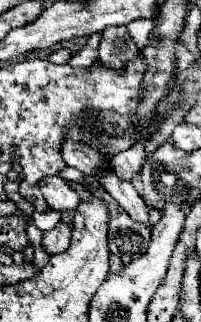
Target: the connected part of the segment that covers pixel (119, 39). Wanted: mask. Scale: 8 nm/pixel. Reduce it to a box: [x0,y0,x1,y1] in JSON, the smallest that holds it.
[100,27,138,71]

